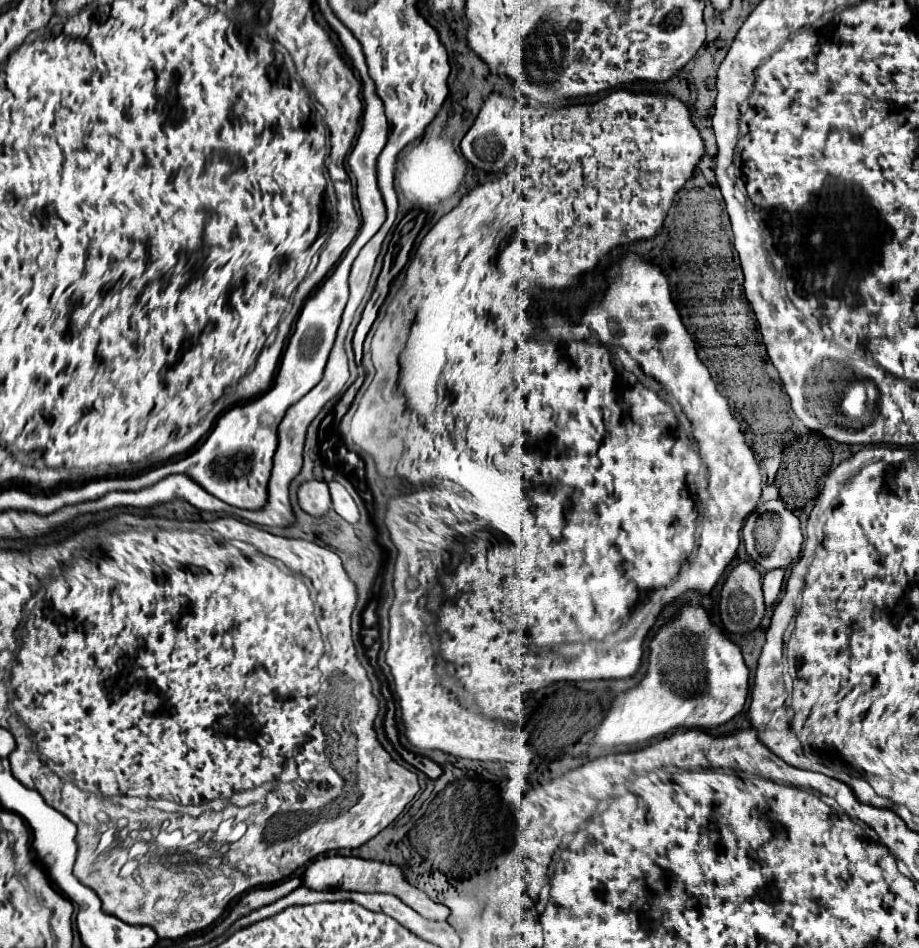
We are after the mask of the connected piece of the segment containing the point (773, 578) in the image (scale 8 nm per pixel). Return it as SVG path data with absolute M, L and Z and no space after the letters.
M777 569L777 571L767 571L763 577L763 591L765 591L765 605L773 605L777 595L781 593L781 585L783 585L783 577L785 571Z

